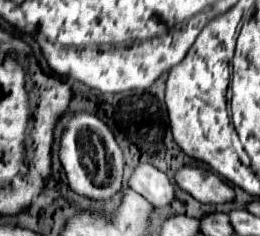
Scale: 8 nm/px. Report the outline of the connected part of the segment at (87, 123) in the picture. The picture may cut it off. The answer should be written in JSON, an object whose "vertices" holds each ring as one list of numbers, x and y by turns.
{"vertices":[[79,112,71,120,69,128,63,132,59,156,61,156,61,164,67,172,69,188,75,194,85,196,93,202,103,202,103,200,111,200,115,194,121,192,123,152,121,152,119,144,115,142,113,132,99,118,95,118,87,112]]}

